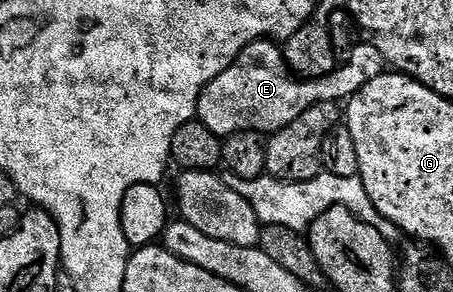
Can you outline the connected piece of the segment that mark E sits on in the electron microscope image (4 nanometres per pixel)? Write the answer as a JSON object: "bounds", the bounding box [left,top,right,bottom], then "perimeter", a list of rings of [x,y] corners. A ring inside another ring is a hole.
{"bounds":[196,39,387,137],"perimeter":[[[260,39],[243,53],[215,81],[203,89],[197,102],[196,118],[211,133],[219,136],[234,135],[240,131],[258,131],[266,137],[273,132],[291,125],[295,117],[303,117],[307,109],[320,103],[340,104],[352,99],[363,85],[375,81],[375,77],[386,74],[387,64],[383,53],[367,41],[349,55],[349,60],[342,62],[327,77],[322,79],[298,79],[285,63],[284,50],[276,42]]]}

